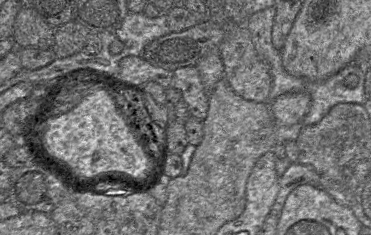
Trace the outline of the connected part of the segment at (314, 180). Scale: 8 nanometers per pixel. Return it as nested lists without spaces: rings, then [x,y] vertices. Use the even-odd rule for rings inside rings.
[[[292,163],[280,177],[280,189],[271,215],[280,215],[289,194],[301,185],[321,187],[320,176],[312,166]]]

